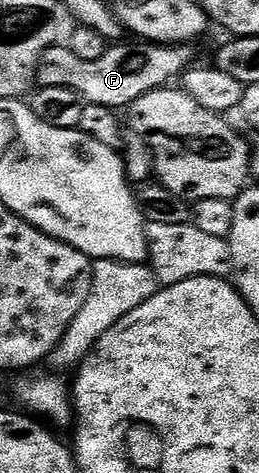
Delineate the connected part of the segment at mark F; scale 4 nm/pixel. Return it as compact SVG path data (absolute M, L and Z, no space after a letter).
M151 42L113 43L94 62L82 62L66 46L53 46L42 54L36 63L35 83L41 88L69 88L80 96L85 104L97 104L113 110L124 110L142 94L150 94L156 88L173 83L193 63L192 48L188 46L165 46Z

